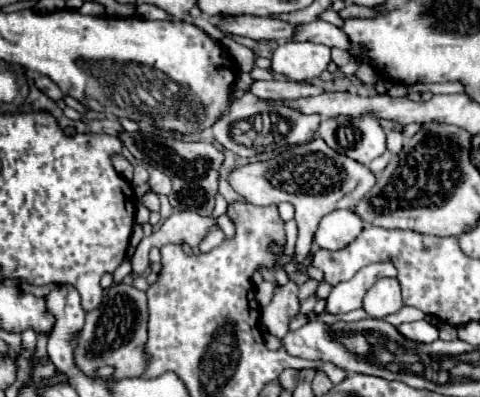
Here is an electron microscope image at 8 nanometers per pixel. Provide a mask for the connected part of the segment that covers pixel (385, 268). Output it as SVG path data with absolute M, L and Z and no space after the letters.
M393 261L371 263L371 265L363 267L363 269L359 269L353 279L335 285L331 295L327 297L327 313L341 315L341 313L349 313L353 309L359 309L367 289L377 279L395 277L395 275L397 275L397 267L393 265Z

